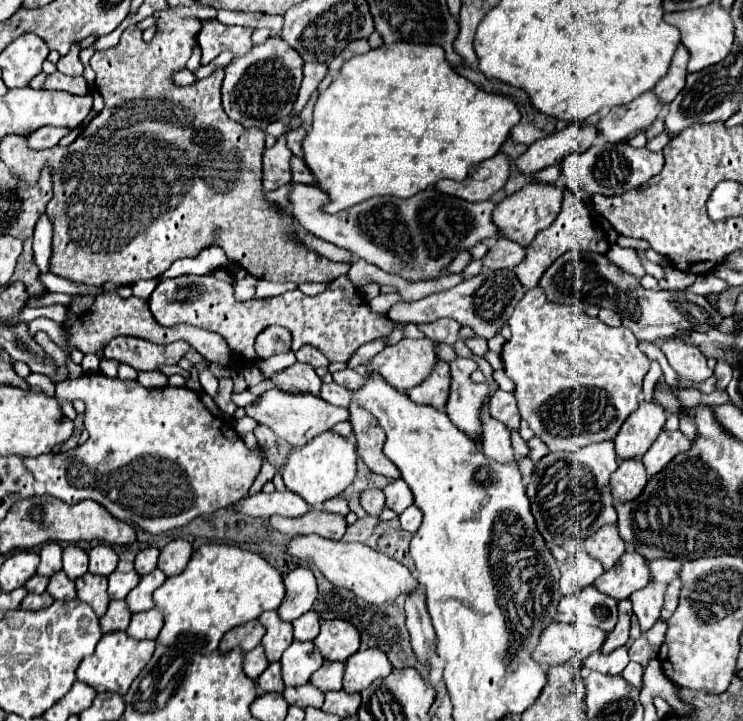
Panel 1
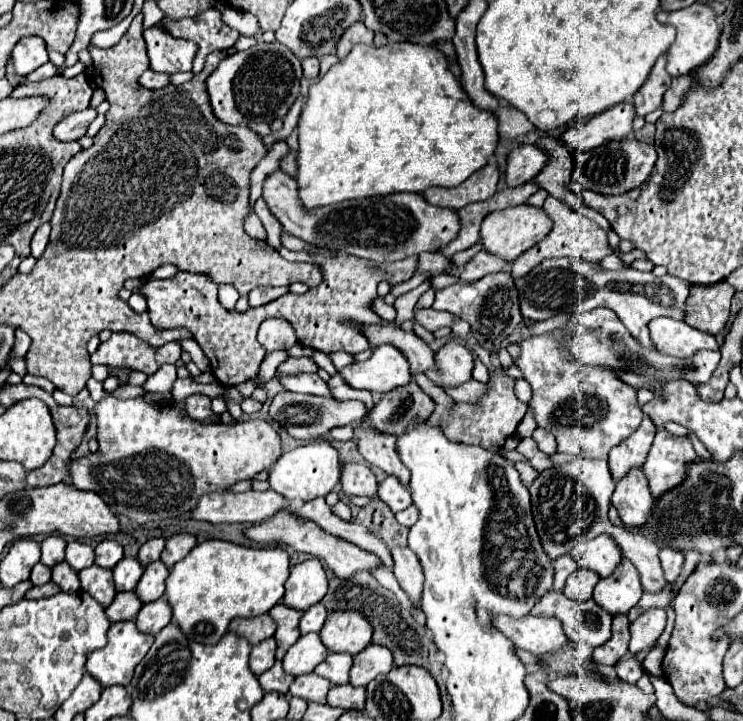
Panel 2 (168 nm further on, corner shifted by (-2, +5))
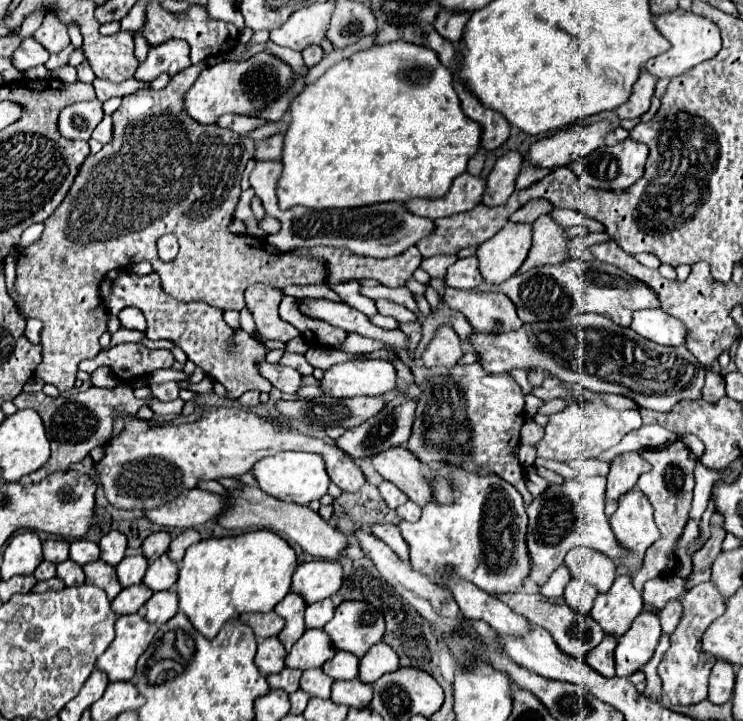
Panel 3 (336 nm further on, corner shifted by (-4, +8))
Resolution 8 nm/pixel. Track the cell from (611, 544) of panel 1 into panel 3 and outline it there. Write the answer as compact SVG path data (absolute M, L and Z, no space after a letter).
M584 547L570 549L564 565L570 569L572 579L584 579L598 593L608 591L616 579L616 563L606 555Z

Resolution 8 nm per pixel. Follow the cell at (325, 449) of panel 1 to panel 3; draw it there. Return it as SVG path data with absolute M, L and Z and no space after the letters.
M282 451L272 457L264 457L252 467L252 475L262 491L266 491L268 495L280 501L288 501L296 505L308 505L310 501L320 499L330 485L330 477L324 469L324 461L320 455L314 455L314 453Z

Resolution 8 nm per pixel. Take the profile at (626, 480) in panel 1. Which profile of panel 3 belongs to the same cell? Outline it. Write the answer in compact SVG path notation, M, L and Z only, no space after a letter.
M632 489L618 501L618 509L610 517L610 525L618 543L628 549L628 555L620 559L618 567L628 569L624 573L632 575L640 569L646 549L660 539L660 531L652 517L652 505L638 489Z

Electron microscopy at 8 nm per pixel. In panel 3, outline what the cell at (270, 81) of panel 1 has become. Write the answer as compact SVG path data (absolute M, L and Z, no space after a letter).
M266 51L256 53L248 61L228 63L222 61L204 69L184 97L184 109L198 123L214 123L224 113L256 113L276 99L276 95L290 85L292 69Z

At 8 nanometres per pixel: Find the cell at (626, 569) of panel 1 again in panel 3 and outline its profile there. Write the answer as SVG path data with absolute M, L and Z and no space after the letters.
M618 575L614 585L606 591L600 593L594 601L592 609L592 619L600 623L602 631L612 637L622 637L636 615L642 611L642 595L634 589L632 577L628 575Z

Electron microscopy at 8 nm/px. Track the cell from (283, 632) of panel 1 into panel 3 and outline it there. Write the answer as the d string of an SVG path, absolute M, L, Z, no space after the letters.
M288 593L276 607L274 611L286 619L286 627L282 629L282 633L278 635L278 639L284 643L284 647L290 651L292 645L300 639L300 635L304 633L304 609L306 603L302 599L302 595L298 593Z

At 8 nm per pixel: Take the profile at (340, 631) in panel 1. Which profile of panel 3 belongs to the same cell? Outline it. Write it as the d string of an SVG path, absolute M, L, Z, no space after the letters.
M344 601L324 631L336 649L364 657L372 645L382 641L384 615L364 601Z

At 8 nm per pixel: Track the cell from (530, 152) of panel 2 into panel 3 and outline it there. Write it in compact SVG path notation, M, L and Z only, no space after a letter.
M508 151L506 155L502 155L496 161L490 175L486 177L486 191L484 191L482 203L488 207L506 203L506 199L514 193L514 181L520 173L520 167L522 167L522 155L520 153Z

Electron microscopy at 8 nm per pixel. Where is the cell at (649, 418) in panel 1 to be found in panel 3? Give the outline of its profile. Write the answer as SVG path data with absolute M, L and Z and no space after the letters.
M638 451L618 455L610 465L608 485L606 485L606 499L618 501L622 495L632 491L634 485L636 485L636 479L644 471L648 471L648 463L644 459L640 459Z

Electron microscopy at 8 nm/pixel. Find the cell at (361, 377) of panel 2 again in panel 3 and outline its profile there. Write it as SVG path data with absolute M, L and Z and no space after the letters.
M386 359L348 361L324 371L320 387L328 397L384 395L396 387L396 371Z

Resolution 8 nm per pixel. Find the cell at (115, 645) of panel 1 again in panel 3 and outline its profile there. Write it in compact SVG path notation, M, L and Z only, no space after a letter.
M142 613L122 615L116 621L116 639L98 657L96 669L104 671L110 681L132 679L138 657L148 649L158 625L148 623Z

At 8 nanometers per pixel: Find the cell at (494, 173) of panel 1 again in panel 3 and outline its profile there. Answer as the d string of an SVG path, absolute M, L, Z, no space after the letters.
M462 173L454 179L450 191L442 199L410 199L404 203L404 207L412 211L412 215L436 221L440 217L450 217L474 209L482 201L484 189L486 183L482 177Z

